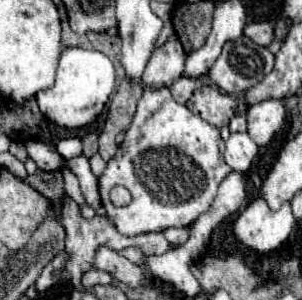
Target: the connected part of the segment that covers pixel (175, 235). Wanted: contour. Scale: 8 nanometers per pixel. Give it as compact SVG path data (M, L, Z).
M182 227L182 229L166 229L164 235L166 235L166 239L170 239L170 243L174 243L174 247L178 247L178 245L182 245L188 239L188 227Z

